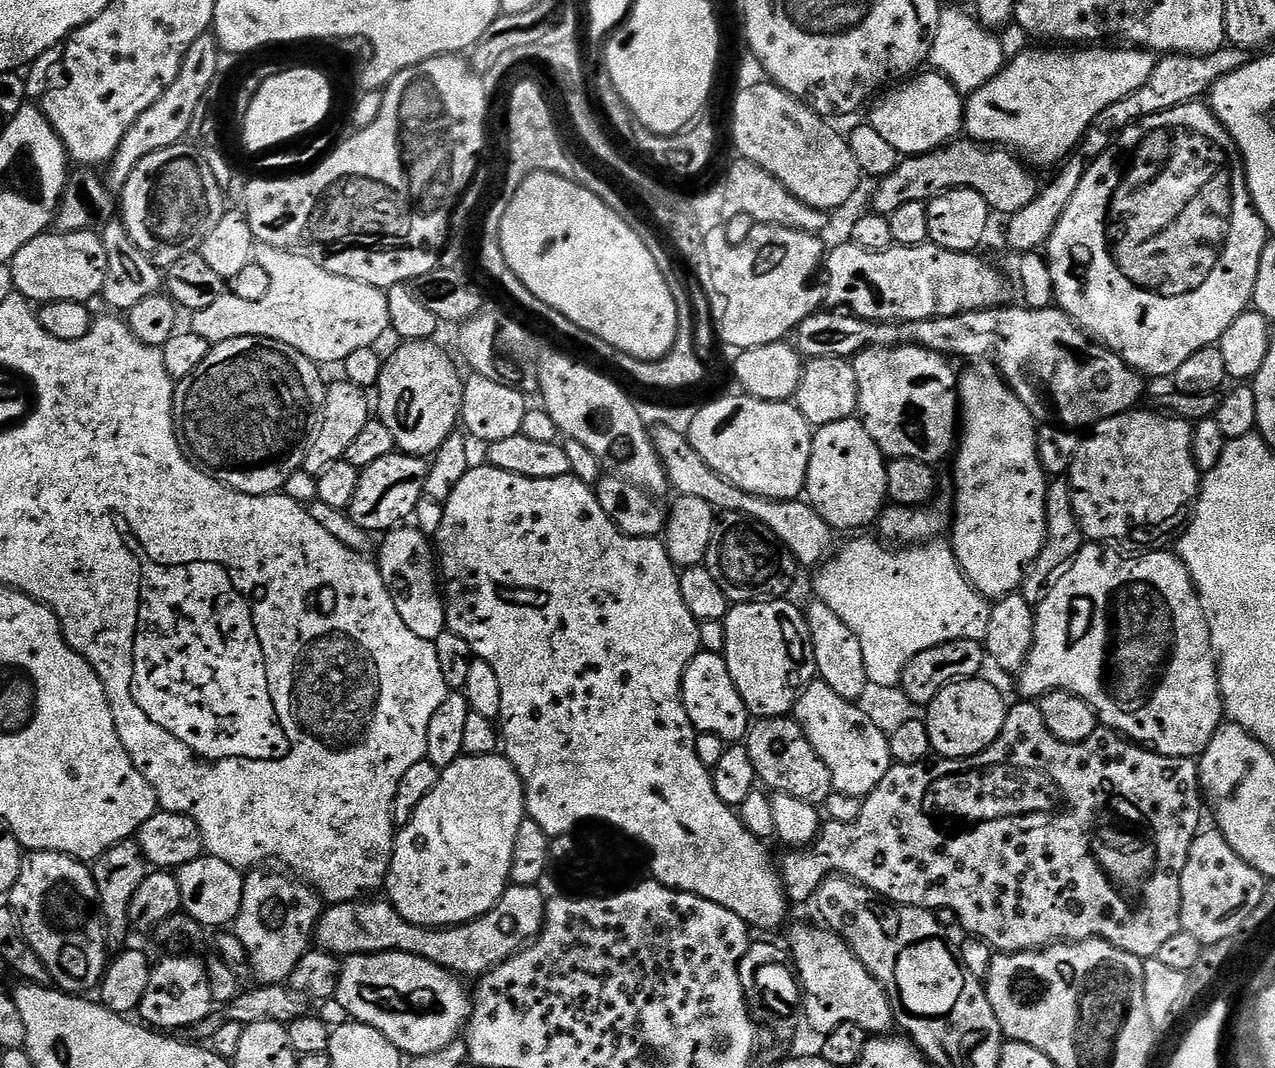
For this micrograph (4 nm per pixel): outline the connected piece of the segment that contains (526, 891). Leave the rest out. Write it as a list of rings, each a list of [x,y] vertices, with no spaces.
[[[509,886],[504,889],[503,898],[484,916],[450,928],[423,928],[406,922],[384,898],[328,904],[316,924],[314,944],[337,958],[369,956],[375,952],[405,952],[426,958],[457,977],[479,978],[539,936],[544,926],[546,903],[546,896],[540,890],[536,886]]]

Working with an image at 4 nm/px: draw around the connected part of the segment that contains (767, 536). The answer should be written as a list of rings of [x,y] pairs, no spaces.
[[[726,512],[717,519],[703,567],[714,574],[714,582],[722,586],[732,604],[785,599],[798,571],[792,551],[766,525],[740,512]]]

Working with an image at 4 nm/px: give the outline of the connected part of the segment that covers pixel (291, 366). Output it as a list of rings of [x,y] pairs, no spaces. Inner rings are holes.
[[[238,337],[211,345],[202,366],[198,366],[198,370],[194,370],[194,374],[179,380],[172,394],[176,437],[180,443],[180,449],[197,468],[201,468],[208,476],[214,477],[221,484],[233,488],[236,492],[245,492],[247,496],[270,496],[279,493],[283,489],[284,483],[290,478],[290,474],[303,469],[306,454],[310,450],[312,441],[316,439],[316,433],[320,431],[320,419],[324,413],[324,403],[326,402],[326,380],[320,377],[320,372],[321,369],[318,365],[310,358],[298,354],[298,350],[266,337]]]

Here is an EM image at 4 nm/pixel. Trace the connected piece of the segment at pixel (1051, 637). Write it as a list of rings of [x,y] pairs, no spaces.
[[[1100,542],[1085,543],[1084,548],[1074,558],[1070,570],[1066,570],[1066,574],[1062,574],[1062,578],[1054,582],[1054,590],[1046,594],[1041,604],[1035,605],[1036,641],[1032,644],[1028,663],[1018,673],[1020,692],[1024,695],[1021,697],[1039,698],[1048,692],[1069,692],[1082,698],[1096,711],[1097,721],[1103,727],[1110,728],[1113,732],[1163,756],[1198,758],[1206,750],[1206,746],[1210,746],[1210,738],[1214,738],[1226,716],[1224,697],[1220,695],[1220,669],[1200,596],[1196,593],[1188,567],[1175,551],[1148,550],[1140,554],[1144,556],[1132,556],[1129,560],[1124,560],[1123,554],[1115,552],[1112,548],[1115,547],[1105,546]]]

